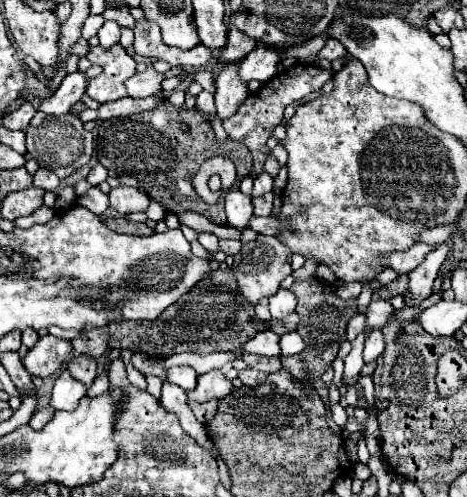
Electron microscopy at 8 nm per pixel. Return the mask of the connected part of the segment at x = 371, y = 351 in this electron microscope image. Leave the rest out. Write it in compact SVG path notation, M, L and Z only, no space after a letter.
M375 330L371 336L367 336L365 338L365 352L363 352L365 362L375 360L383 352L383 346L385 346L385 342L383 342L383 332L381 330Z

